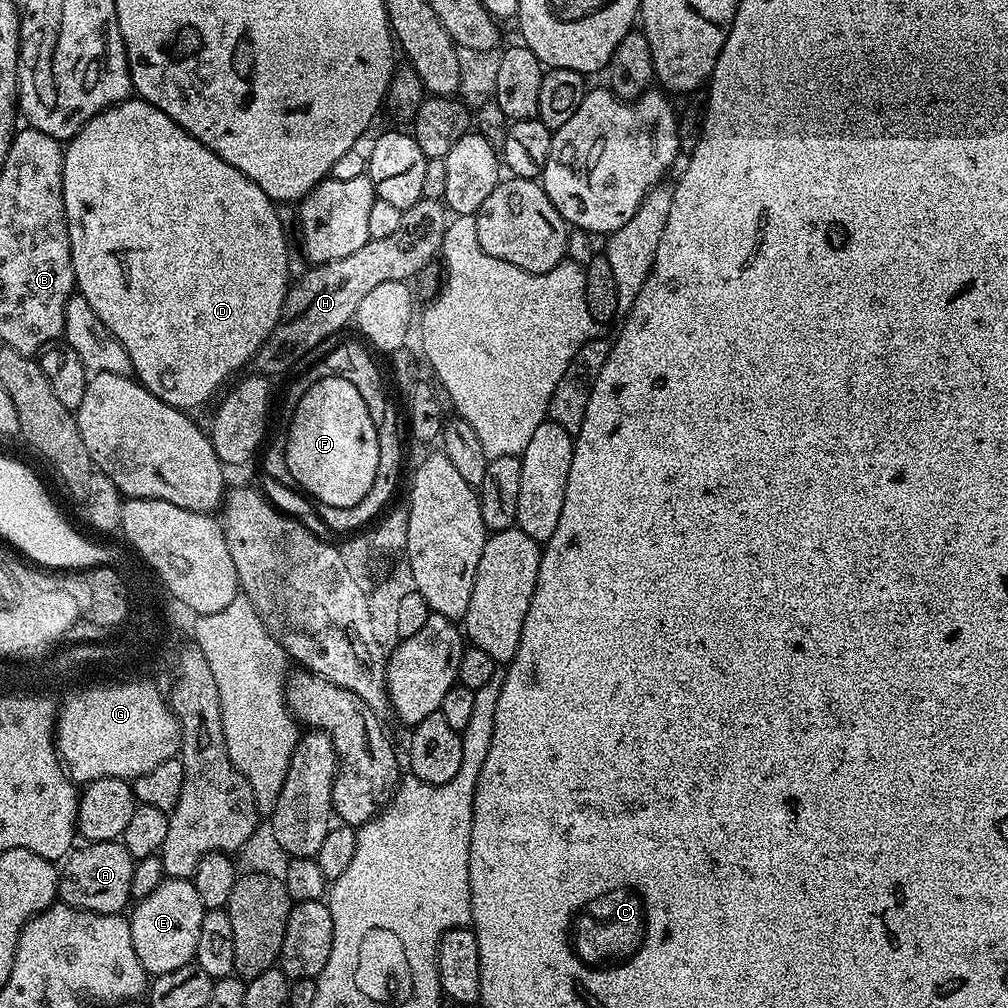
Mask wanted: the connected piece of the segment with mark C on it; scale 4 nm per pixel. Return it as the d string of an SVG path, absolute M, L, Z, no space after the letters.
M610 880L604 892L588 896L568 912L568 924L564 924L564 944L588 972L616 972L616 968L628 968L644 948L648 948L648 935L652 933L652 918L648 916L648 900L636 884Z

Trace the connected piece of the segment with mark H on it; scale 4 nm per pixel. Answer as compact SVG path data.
M419 200L414 202L402 212L402 226L394 230L394 234L389 234L387 238L369 240L366 246L354 250L350 258L338 258L338 262L326 262L309 267L308 273L300 281L293 283L288 289L284 299L284 309L280 315L281 321L276 325L276 329L266 338L266 342L257 350L254 357L254 364L263 375L275 378L279 372L284 372L287 368L292 368L307 352L312 352L323 340L331 338L335 332L340 332L344 327L353 323L358 302L374 290L374 286L382 286L382 282L408 282L411 276L416 276L432 259L441 255L444 246L444 232L448 229L450 216L445 205L438 200Z

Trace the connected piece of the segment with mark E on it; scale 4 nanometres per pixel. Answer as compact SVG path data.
M165 878L153 892L146 894L146 898L135 901L128 922L130 938L134 938L134 954L138 954L138 962L142 962L149 977L170 974L170 970L178 970L195 961L205 911L191 879Z

